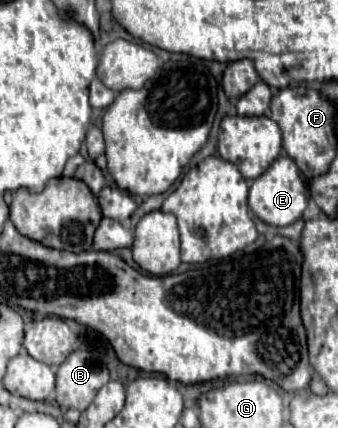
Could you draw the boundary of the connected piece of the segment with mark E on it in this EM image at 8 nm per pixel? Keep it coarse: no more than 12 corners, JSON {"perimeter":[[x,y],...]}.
{"perimeter":[[287,155],[253,181],[249,207],[265,223],[295,223],[309,201]]}

